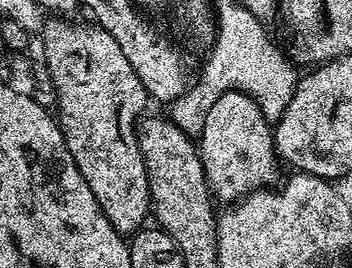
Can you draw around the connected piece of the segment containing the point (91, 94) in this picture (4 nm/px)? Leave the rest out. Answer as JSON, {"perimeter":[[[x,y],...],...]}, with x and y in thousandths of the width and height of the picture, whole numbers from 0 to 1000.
{"perimeter":[[[151,60],[131,78],[111,138],[128,153],[122,228],[139,257],[142,299],[153,306],[162,377],[156,437],[173,474],[190,552],[259,716],[270,716],[270,746],[281,776],[315,821],[315,836],[349,881],[375,881],[415,840],[429,799],[423,761],[423,646],[401,578],[401,519],[389,470],[389,437],[412,410],[418,354],[395,284],[384,284],[384,254],[361,239],[361,209],[349,209],[349,179],[327,164],[327,134],[273,90],[239,97],[230,82],[196,82],[193,63]]]}

